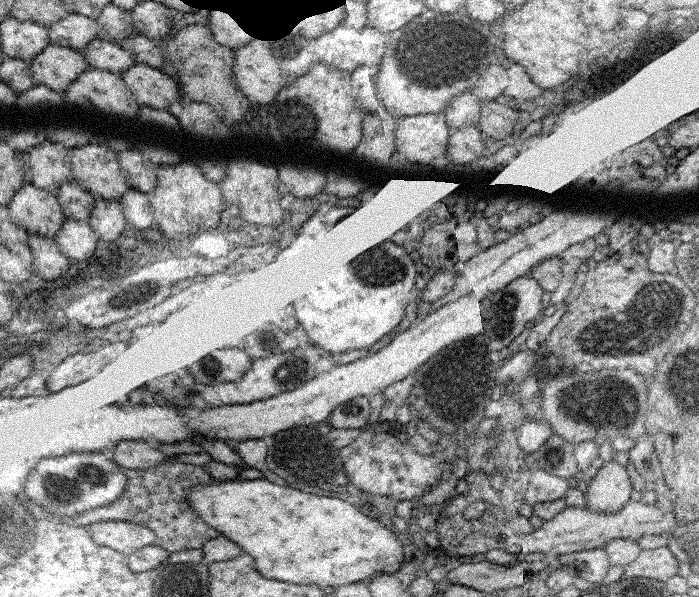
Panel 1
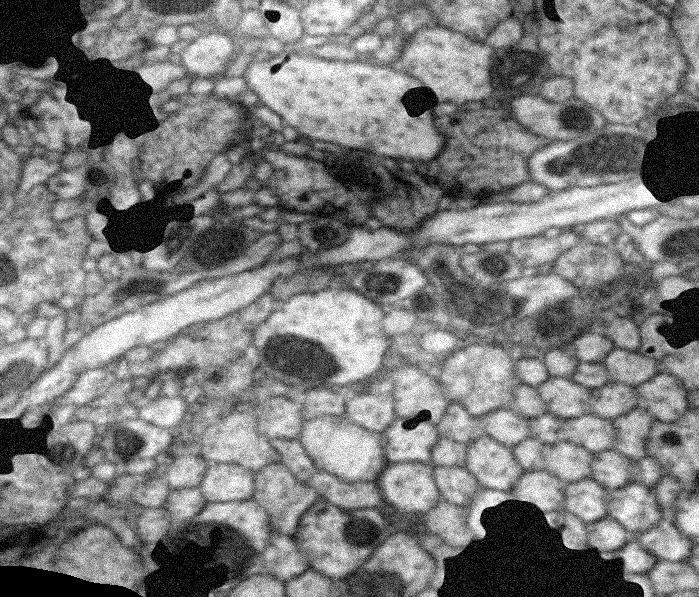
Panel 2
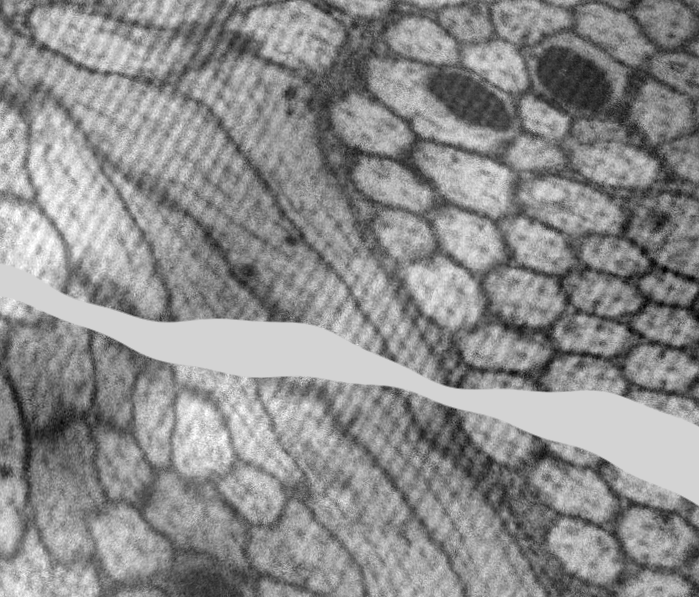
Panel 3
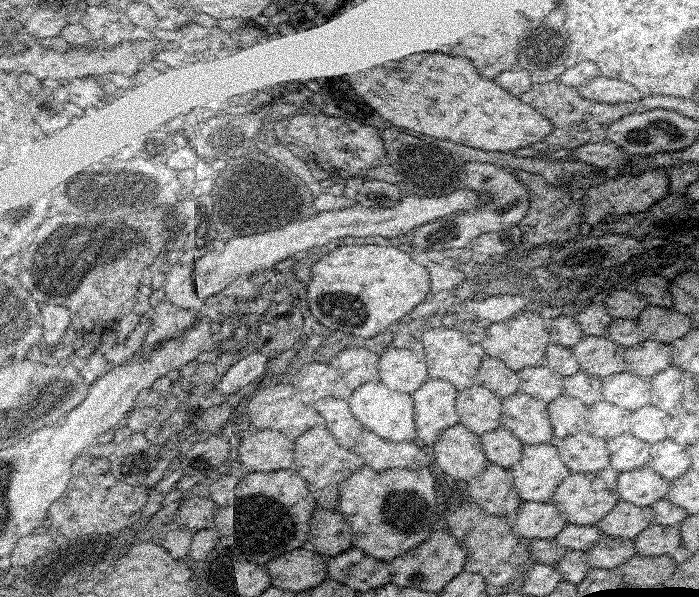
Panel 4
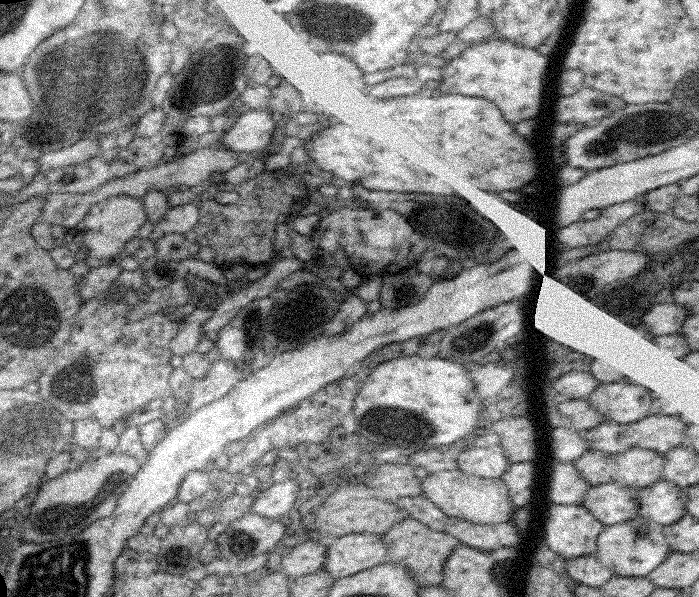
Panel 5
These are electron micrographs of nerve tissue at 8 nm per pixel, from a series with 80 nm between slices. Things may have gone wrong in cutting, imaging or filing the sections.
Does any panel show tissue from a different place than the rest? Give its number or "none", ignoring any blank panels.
3

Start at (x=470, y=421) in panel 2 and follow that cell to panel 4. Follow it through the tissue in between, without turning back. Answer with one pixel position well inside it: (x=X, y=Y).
(x=493, y=373)

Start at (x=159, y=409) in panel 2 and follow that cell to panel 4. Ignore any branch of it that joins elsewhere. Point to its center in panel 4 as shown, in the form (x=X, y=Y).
(x=241, y=375)

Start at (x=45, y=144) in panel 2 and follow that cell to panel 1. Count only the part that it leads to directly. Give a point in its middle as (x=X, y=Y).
(x=610, y=488)

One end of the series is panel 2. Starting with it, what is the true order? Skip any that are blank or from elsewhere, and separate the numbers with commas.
2, 5, 1, 4

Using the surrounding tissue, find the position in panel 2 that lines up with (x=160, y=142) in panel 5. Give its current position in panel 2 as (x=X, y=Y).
(x=129, y=43)

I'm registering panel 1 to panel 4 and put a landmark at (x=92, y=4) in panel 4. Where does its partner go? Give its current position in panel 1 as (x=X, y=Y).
(x=605, y=583)

